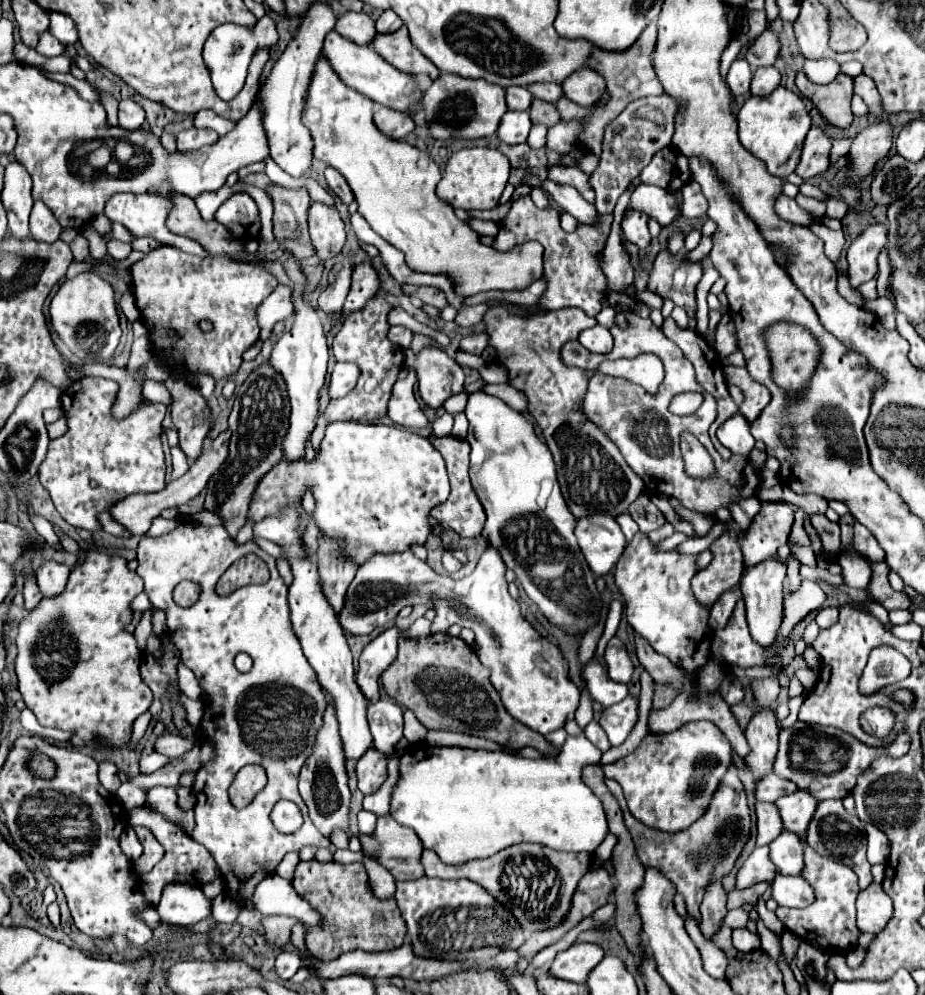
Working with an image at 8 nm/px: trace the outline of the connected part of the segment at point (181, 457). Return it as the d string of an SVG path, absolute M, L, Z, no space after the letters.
M179 447L171 449L171 455L173 455L173 473L171 473L171 479L177 479L179 475L183 475L189 469L189 463L187 463L185 453Z

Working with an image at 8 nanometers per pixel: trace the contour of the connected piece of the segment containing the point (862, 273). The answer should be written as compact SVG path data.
M871 223L849 247L849 283L851 287L859 287L869 281L877 273L877 257L883 245L887 243L887 225Z

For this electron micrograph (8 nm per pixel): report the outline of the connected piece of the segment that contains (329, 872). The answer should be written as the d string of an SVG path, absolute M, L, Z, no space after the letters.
M315 859L301 861L293 877L295 891L323 915L321 927L309 927L307 949L319 961L337 959L345 951L387 951L403 945L405 923L395 899L377 899L371 893L363 863L319 863Z

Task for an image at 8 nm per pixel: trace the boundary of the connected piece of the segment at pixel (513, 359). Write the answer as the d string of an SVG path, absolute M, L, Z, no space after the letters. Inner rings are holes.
M493 307L483 321L487 325L489 345L497 351L497 361L509 369L509 385L527 397L527 411L535 417L553 453L561 493L571 513L577 519L597 513L611 517L627 513L627 507L645 485L625 463L619 449L581 413L583 393L593 373L565 367L559 359L559 349L567 341L575 341L583 329L597 325L595 317L587 317L579 307L563 307L523 319L501 307Z

